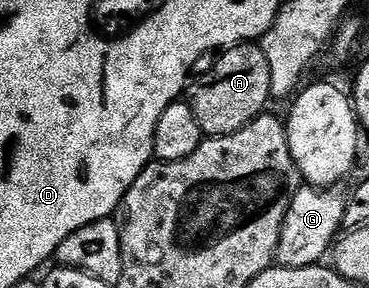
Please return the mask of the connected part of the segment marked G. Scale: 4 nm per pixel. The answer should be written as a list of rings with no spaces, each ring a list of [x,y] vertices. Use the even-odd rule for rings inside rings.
[[[304,184],[293,195],[285,221],[281,223],[281,235],[277,239],[275,261],[285,267],[309,267],[320,264],[330,254],[343,229],[348,194],[338,193],[335,187],[316,187]]]

